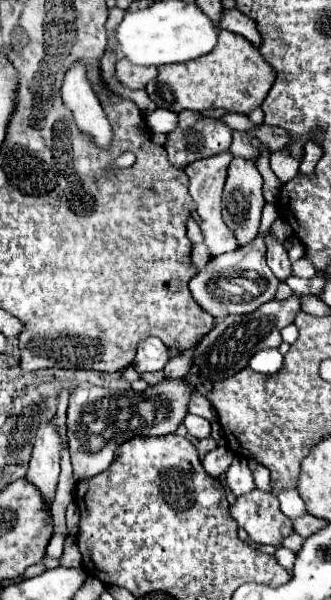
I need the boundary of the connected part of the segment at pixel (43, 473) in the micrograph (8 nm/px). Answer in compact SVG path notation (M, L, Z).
M46 421L38 429L30 467L26 473L26 479L42 493L46 507L50 507L54 501L58 475L60 475L60 437L54 425Z

